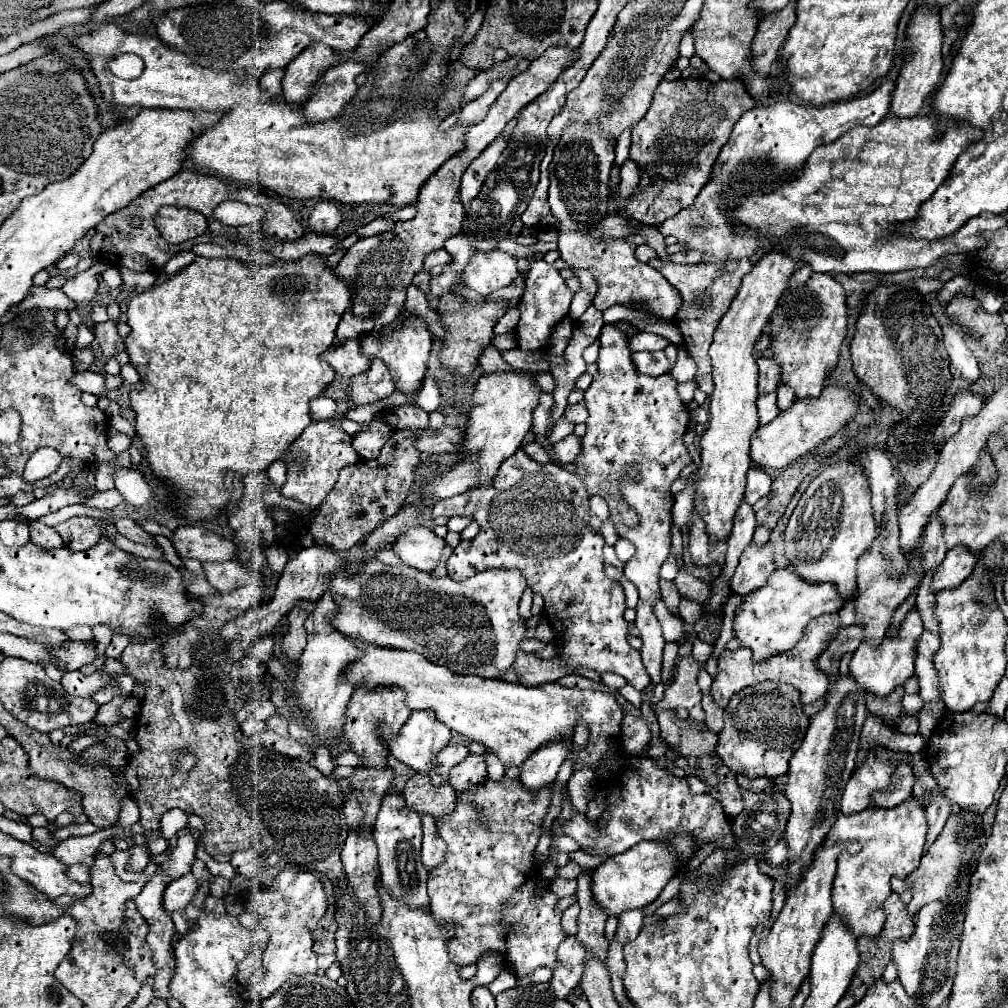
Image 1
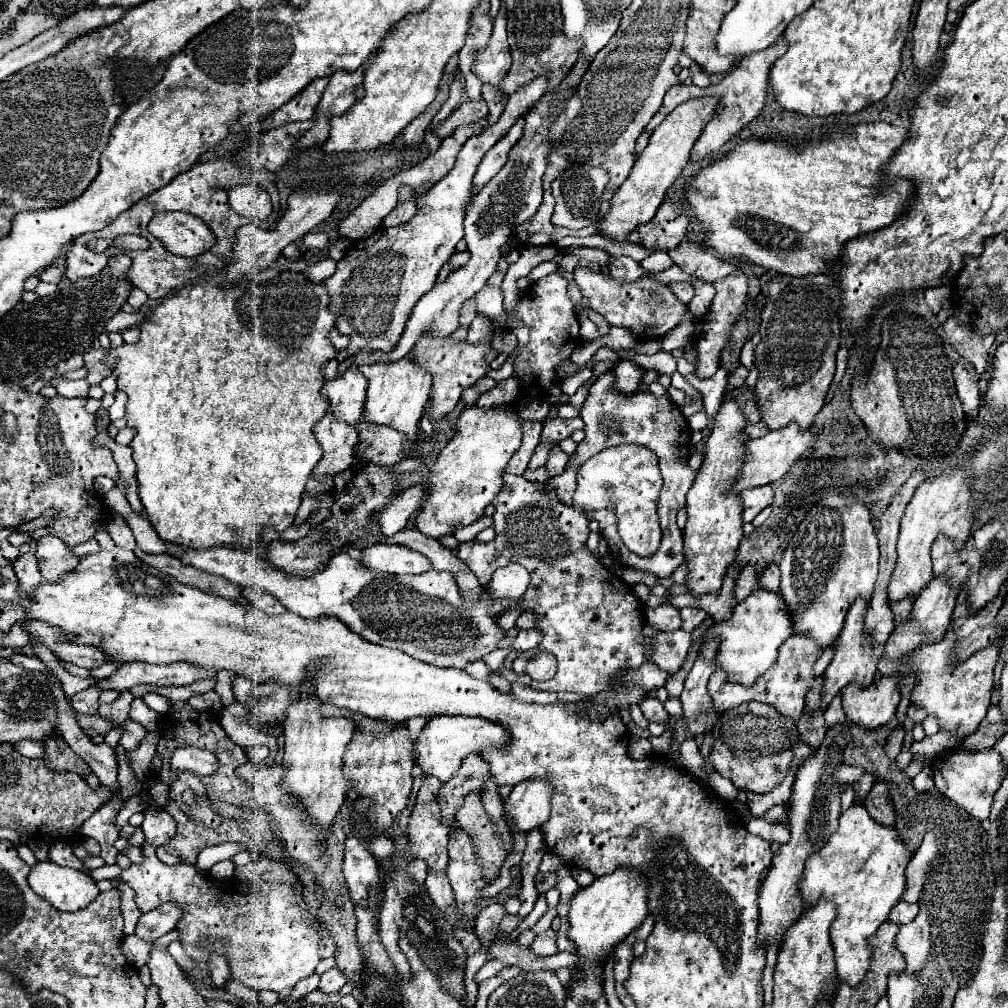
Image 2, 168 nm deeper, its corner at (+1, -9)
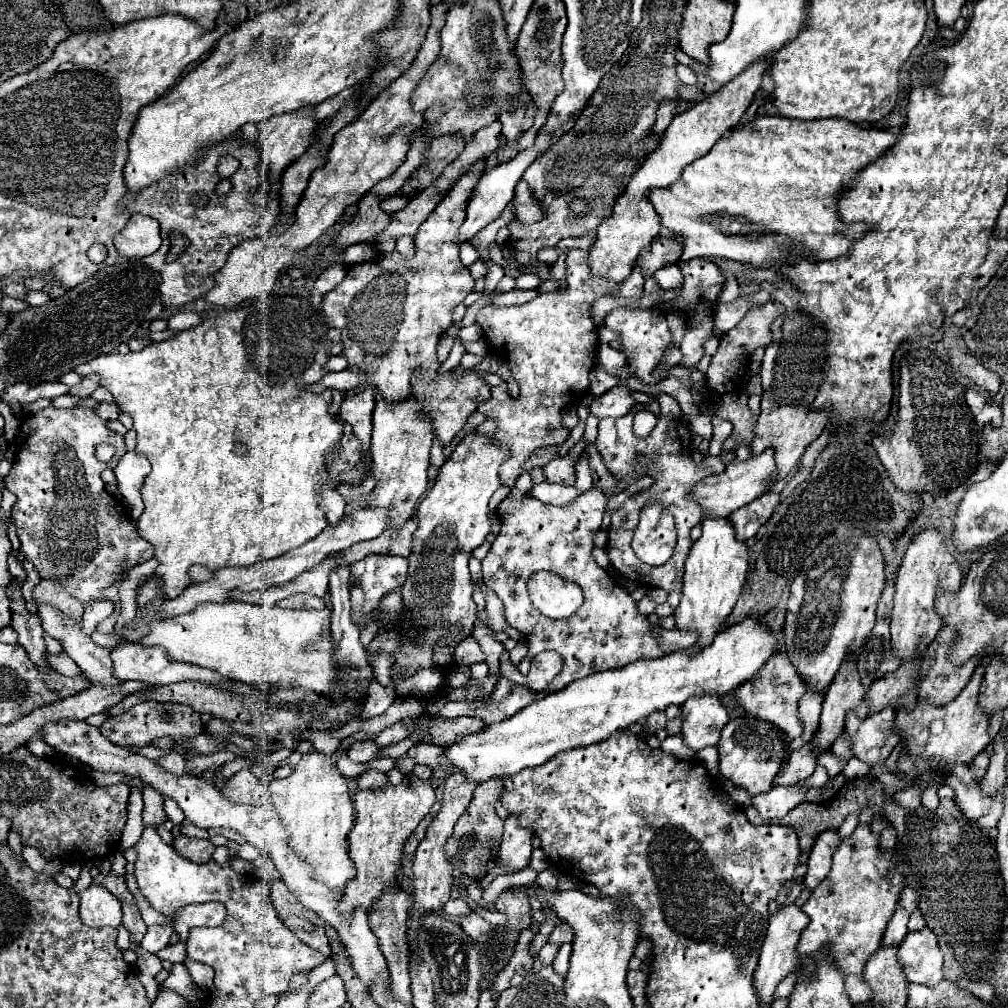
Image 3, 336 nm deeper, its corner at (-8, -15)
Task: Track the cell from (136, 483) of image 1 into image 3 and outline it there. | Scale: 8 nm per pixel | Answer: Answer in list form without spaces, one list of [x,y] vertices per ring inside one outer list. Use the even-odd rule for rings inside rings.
[[[47,407],[31,415],[27,423],[21,424],[18,436],[18,442],[25,443],[19,443],[17,461],[9,471],[9,475],[5,477],[5,485],[17,497],[11,515],[17,529],[17,537],[21,541],[19,549],[25,553],[25,557],[33,563],[35,571],[43,579],[39,585],[33,587],[35,607],[45,603],[57,607],[57,611],[69,615],[69,619],[81,621],[85,611],[83,607],[95,601],[107,601],[101,593],[105,587],[111,587],[117,581],[121,581],[123,573],[133,565],[145,563],[147,559],[153,557],[151,545],[137,537],[125,507],[113,495],[105,493],[105,483],[99,477],[103,469],[115,469],[123,453],[126,453],[123,437],[109,431],[105,421],[101,421],[93,413],[93,409],[55,409],[55,407]],[[99,443],[109,443],[115,448],[115,457],[109,463],[101,463],[95,457],[95,447]],[[51,579],[63,585],[77,599],[73,599],[63,587],[59,587]]]

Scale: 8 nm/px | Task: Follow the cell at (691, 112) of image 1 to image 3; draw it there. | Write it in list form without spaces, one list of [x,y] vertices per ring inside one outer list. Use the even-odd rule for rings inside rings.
[[[653,239],[651,247],[641,251],[637,257],[637,267],[641,267],[643,277],[651,277],[657,269],[675,265],[681,257],[681,245],[673,239]]]

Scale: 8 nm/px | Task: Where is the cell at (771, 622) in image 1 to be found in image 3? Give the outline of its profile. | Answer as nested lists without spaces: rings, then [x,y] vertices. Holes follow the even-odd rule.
[[[745,619],[745,623],[721,631],[711,645],[695,655],[687,655],[687,649],[675,651],[659,659],[637,661],[623,669],[601,671],[573,681],[569,687],[533,701],[517,715],[491,723],[481,733],[449,745],[445,755],[457,769],[465,771],[469,781],[483,783],[491,777],[515,775],[525,767],[543,765],[567,749],[605,741],[611,733],[637,723],[641,717],[665,711],[669,705],[683,705],[693,695],[721,697],[753,679],[771,659],[773,647],[773,631],[755,619]]]

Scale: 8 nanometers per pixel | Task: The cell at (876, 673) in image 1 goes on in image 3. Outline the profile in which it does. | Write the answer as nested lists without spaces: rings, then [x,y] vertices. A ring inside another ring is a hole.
[[[885,709],[867,719],[859,719],[855,713],[847,715],[845,731],[853,757],[861,759],[869,767],[885,763],[891,751],[899,743],[899,735],[893,731],[895,711]]]

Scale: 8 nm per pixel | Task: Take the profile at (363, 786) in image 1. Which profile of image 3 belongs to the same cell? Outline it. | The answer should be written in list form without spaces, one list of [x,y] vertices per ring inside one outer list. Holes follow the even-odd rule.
[[[385,889],[375,907],[369,911],[369,923],[373,933],[379,939],[379,949],[387,959],[387,967],[391,973],[393,997],[401,1003],[411,1003],[413,993],[409,991],[409,949],[407,949],[407,913],[409,913],[409,895],[393,889]]]

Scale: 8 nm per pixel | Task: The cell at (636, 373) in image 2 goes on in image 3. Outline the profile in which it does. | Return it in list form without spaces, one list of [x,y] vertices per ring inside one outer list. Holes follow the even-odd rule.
[[[617,385],[611,391],[607,391],[605,395],[595,397],[589,409],[593,415],[603,419],[603,417],[623,417],[631,411],[633,405],[635,405],[635,401],[629,395],[629,389],[623,385]]]

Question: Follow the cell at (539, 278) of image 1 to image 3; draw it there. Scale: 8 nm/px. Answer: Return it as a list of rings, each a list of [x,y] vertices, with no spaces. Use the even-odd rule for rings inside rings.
[[[569,251],[565,263],[569,283],[565,291],[541,293],[523,307],[493,309],[487,305],[477,313],[477,325],[483,329],[487,347],[505,353],[505,365],[521,391],[519,399],[514,400],[509,396],[506,384],[501,384],[492,388],[490,398],[478,407],[487,419],[491,417],[497,423],[497,443],[509,451],[507,463],[501,463],[499,467],[499,479],[507,487],[515,485],[517,477],[523,473],[521,463],[535,449],[561,445],[569,437],[569,429],[561,423],[561,409],[589,393],[589,371],[595,363],[599,341],[597,325],[591,319],[593,303],[609,293],[609,287],[615,295],[637,299],[643,295],[643,275],[637,267],[625,283],[611,283],[589,275],[587,251]],[[621,289],[625,289],[625,293]]]

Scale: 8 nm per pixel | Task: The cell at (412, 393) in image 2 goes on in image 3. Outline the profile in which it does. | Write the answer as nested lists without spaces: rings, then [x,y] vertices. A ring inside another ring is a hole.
[[[377,395],[377,405],[373,413],[373,433],[371,433],[371,475],[377,485],[367,499],[367,507],[385,507],[389,511],[389,529],[401,529],[413,515],[419,497],[427,489],[427,467],[431,449],[431,423],[421,411],[421,405],[409,397],[401,403],[385,403]]]

